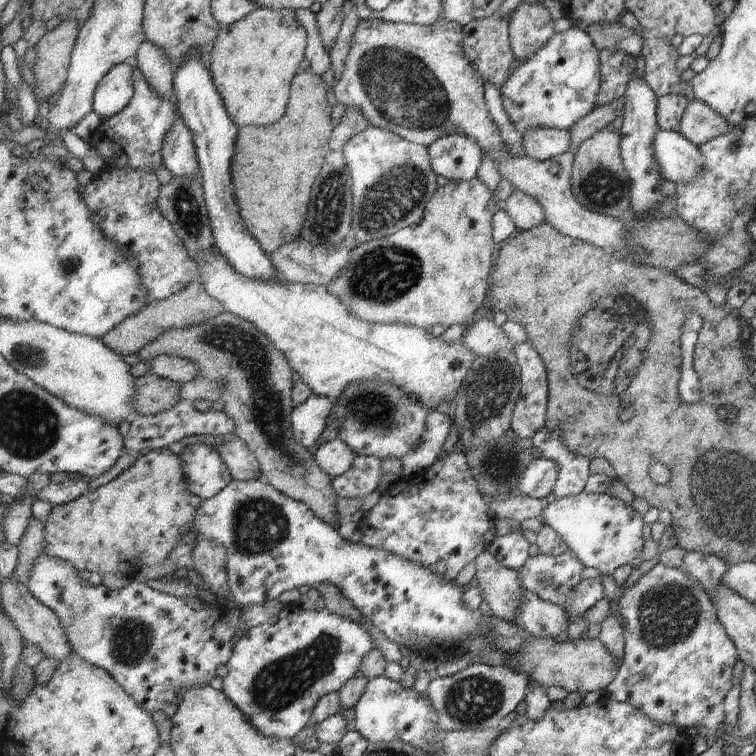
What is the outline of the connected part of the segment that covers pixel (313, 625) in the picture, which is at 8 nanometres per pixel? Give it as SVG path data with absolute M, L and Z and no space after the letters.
M287 604L279 616L273 617L269 622L265 622L265 624L248 628L245 635L238 640L234 648L233 658L231 658L227 666L228 675L224 678L224 691L230 697L230 700L234 701L235 706L251 720L251 724L259 730L259 734L263 734L267 738L281 738L281 740L283 738L289 738L289 740L292 740L304 728L307 728L308 718L314 714L319 700L323 696L339 692L345 687L347 682L351 678L354 678L355 672L359 672L362 668L363 658L373 649L375 649L375 645L373 644L369 631L366 627L359 626L354 620L331 614L327 609L316 611L303 610L299 604Z

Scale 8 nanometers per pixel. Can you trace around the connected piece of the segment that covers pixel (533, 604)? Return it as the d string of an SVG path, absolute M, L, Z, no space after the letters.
M524 589L525 602L517 614L514 624L533 637L554 638L567 630L572 619L562 606L543 600L531 590Z

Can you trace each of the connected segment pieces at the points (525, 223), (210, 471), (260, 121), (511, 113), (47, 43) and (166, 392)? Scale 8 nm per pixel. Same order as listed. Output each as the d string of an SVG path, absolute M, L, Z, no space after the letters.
M515 189L515 192L502 204L503 210L509 213L520 231L537 228L537 226L546 221L543 206L535 198L527 196L521 190Z
M187 445L180 456L187 474L187 490L203 499L217 496L234 479L215 446Z
M259 7L243 20L231 26L223 25L219 29L219 36L208 58L208 65L215 86L223 97L227 112L235 124L241 128L269 126L282 119L281 116L287 112L287 104L290 103L291 85L301 62L305 60L305 48L307 48L307 30L301 26L293 9Z
M571 26L555 34L539 52L517 63L509 80L500 89L502 106L521 136L531 128L570 131L596 107L599 91L598 50L590 33Z
M71 18L62 21L36 44L32 72L36 80L37 99L49 100L66 85L79 31L79 20Z
M149 372L135 377L135 410L141 415L156 415L173 410L183 400L181 383L159 378Z

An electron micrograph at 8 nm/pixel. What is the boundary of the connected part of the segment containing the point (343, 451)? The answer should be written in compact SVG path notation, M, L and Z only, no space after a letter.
M343 439L324 443L314 452L319 466L332 478L349 472L358 457Z

